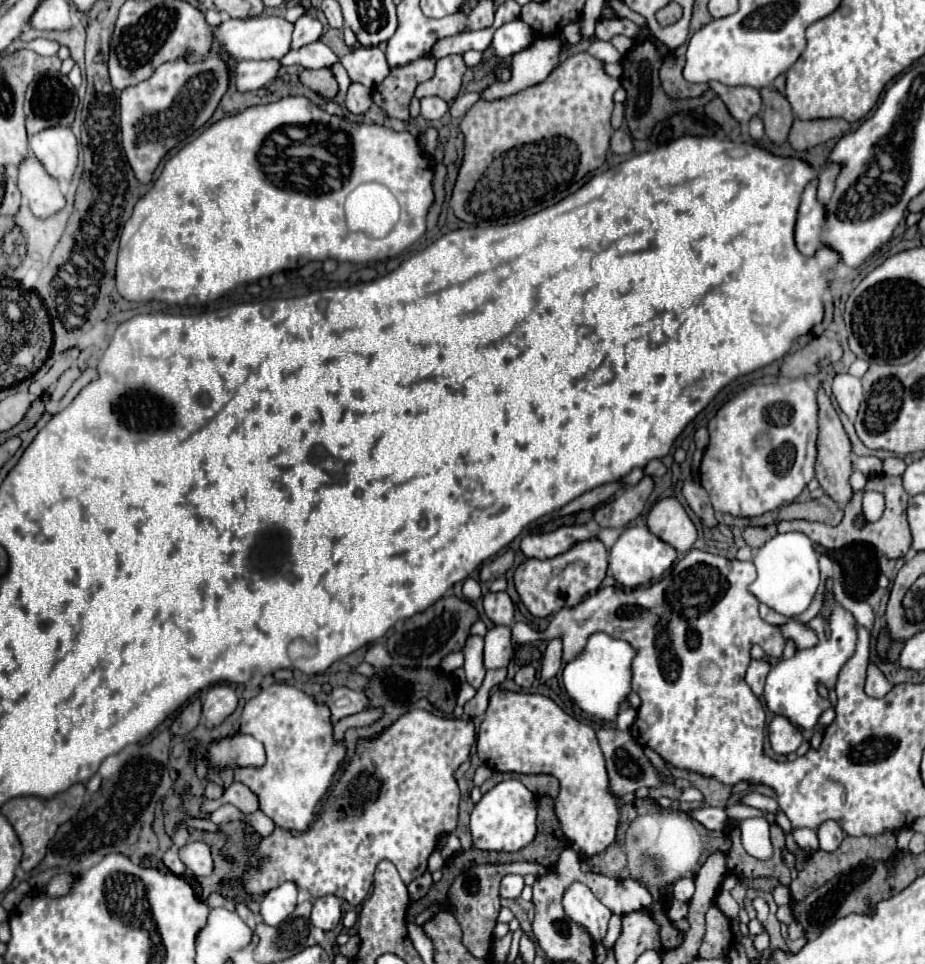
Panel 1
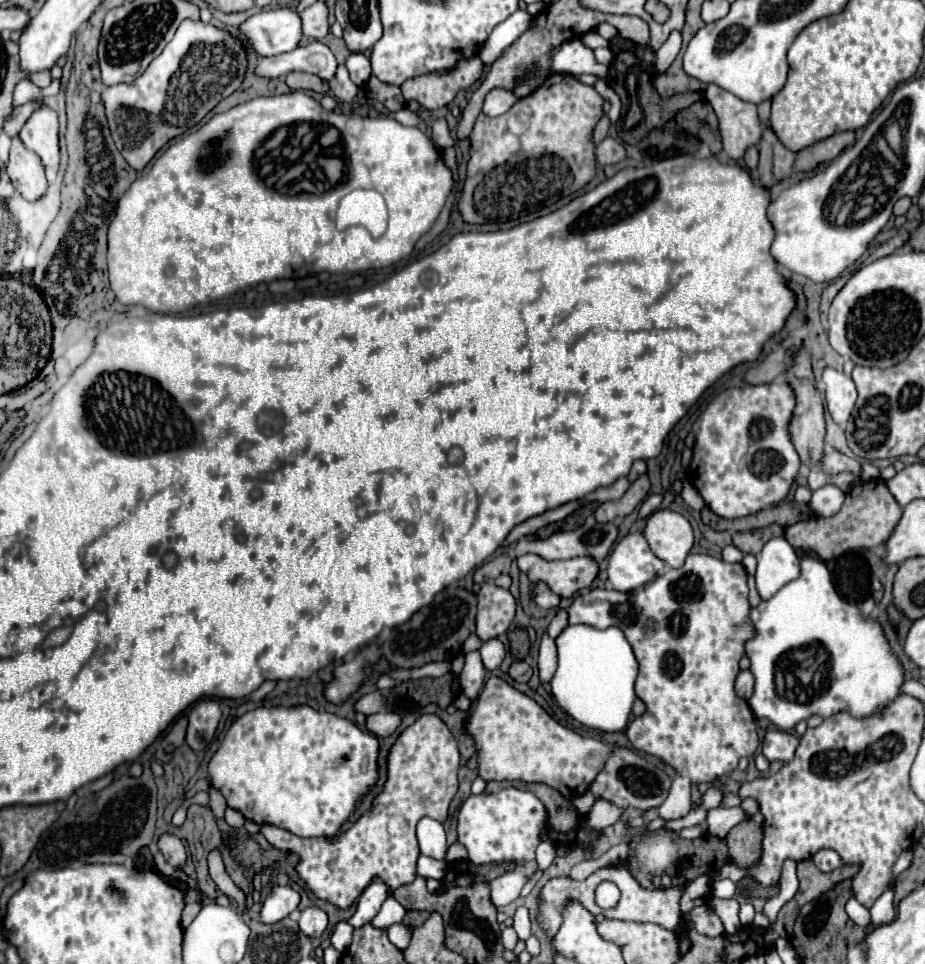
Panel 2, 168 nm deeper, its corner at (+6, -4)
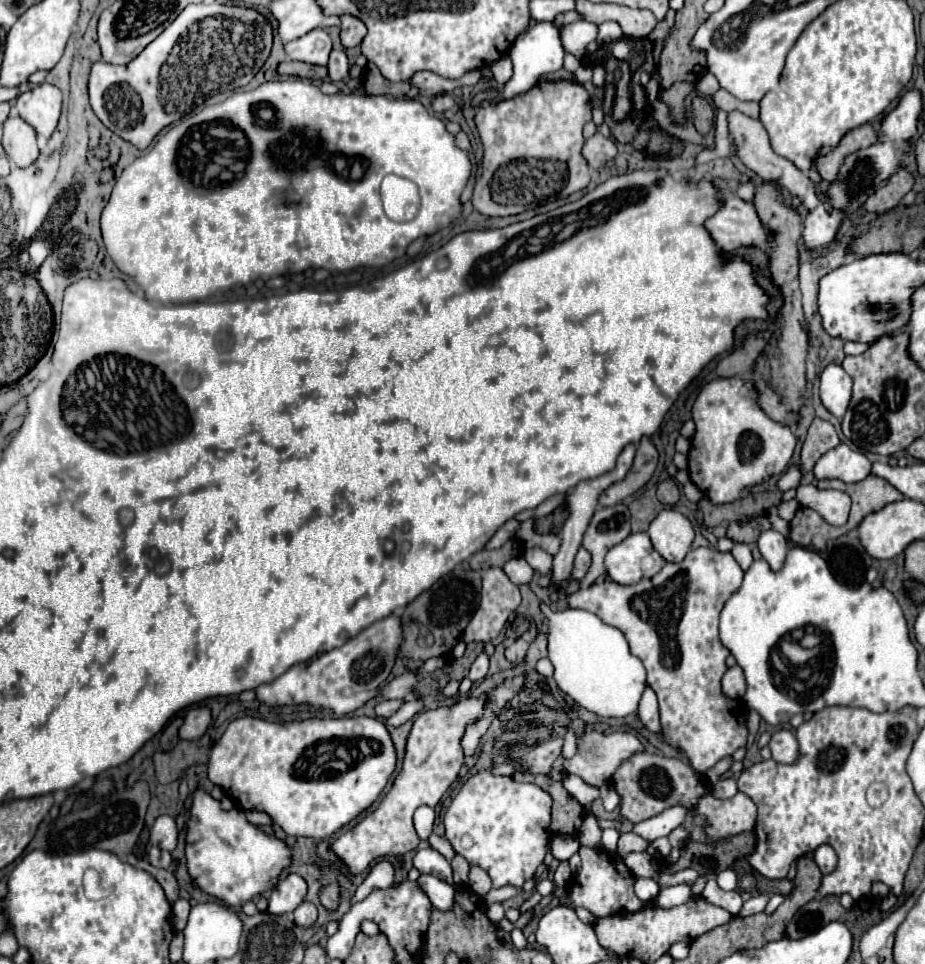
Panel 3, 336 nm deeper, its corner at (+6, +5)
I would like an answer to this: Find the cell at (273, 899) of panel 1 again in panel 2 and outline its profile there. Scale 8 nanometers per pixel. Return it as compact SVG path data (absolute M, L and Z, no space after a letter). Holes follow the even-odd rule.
M275 886L261 908L261 922L263 924L275 924L283 918L287 918L293 910L299 906L299 892L295 892L291 886Z

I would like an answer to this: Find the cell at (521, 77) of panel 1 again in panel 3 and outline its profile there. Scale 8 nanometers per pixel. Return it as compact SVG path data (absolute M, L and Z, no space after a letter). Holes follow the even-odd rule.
M577 21L561 27L561 43L563 49L577 59L583 59L587 55L587 45L595 41L597 37L597 27L587 21Z

